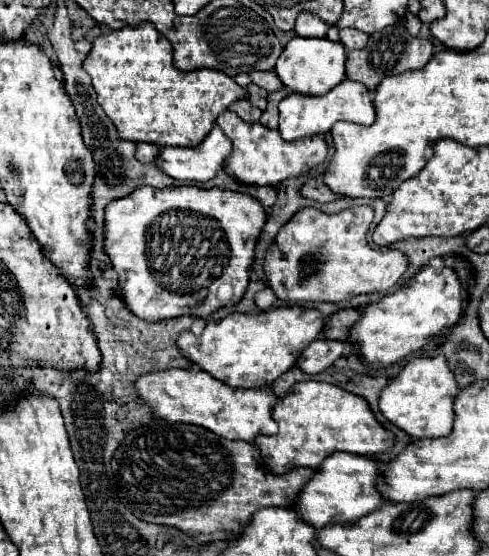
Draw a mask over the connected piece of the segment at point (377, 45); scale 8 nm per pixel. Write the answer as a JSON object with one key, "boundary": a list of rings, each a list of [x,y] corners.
{"boundary":[[[402,23],[398,25],[390,25],[378,33],[372,33],[368,39],[368,45],[364,49],[358,51],[348,51],[348,59],[346,59],[346,77],[352,81],[360,81],[364,83],[370,91],[374,91],[382,77],[388,75],[400,75],[408,69],[422,69],[428,59],[434,53],[434,45],[430,39],[420,39],[420,37],[412,37],[406,27]]]}

